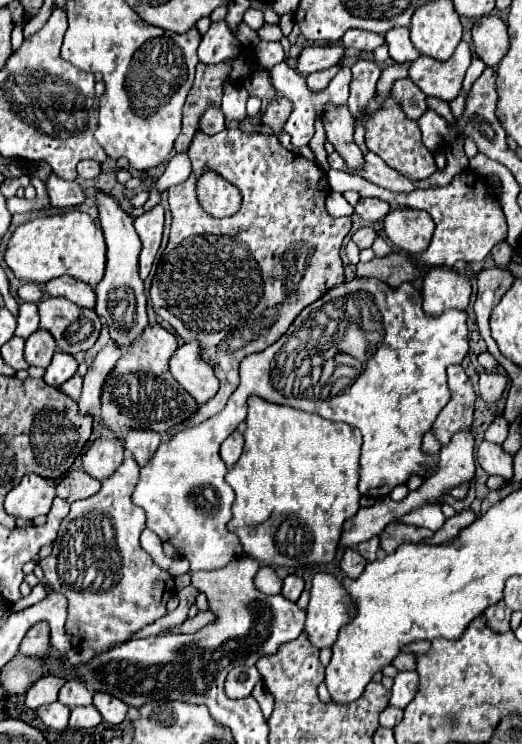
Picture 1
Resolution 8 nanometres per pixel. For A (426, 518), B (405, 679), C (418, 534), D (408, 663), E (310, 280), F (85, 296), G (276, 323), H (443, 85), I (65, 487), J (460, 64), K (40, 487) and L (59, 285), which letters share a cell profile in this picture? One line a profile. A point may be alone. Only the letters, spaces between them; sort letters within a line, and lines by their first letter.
A
B
C
D
E G
F L
H J
I
K

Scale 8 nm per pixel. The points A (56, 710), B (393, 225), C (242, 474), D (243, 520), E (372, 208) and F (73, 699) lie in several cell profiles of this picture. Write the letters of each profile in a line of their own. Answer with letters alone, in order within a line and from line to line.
A
B
C D
E
F

